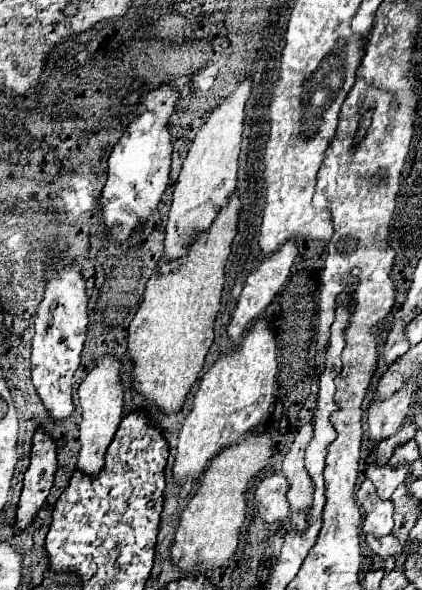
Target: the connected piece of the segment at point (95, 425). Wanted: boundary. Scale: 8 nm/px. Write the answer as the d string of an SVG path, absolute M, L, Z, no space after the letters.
M101 355L95 363L95 367L87 373L83 383L79 385L79 403L83 409L81 423L79 423L79 441L81 441L81 453L77 461L77 469L85 475L95 475L103 469L105 463L105 451L109 443L115 437L115 431L121 423L123 415L123 383L121 383L121 361L113 355Z

